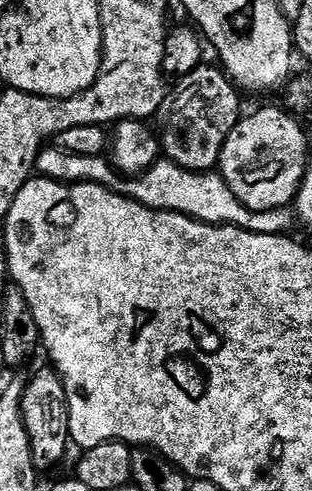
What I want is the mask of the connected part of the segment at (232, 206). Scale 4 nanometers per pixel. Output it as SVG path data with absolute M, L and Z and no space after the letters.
M161 158L135 181L136 189L130 192L133 200L148 208L157 208L163 212L177 212L203 224L232 224L236 228L245 228L262 234L284 234L294 224L294 216L288 208L275 208L265 212L255 212L232 193L219 171L191 172L178 166L173 160Z

